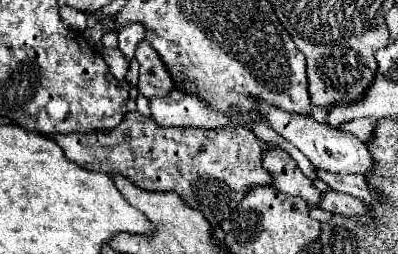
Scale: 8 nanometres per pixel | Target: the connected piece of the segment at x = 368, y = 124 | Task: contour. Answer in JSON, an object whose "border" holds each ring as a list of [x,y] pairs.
{"border":[[[362,118],[362,120],[346,122],[344,126],[340,126],[340,130],[344,130],[344,132],[352,132],[352,134],[358,136],[362,142],[368,142],[368,140],[372,138],[374,124],[376,124],[376,122],[372,122],[372,120],[368,120],[368,118]]]}

